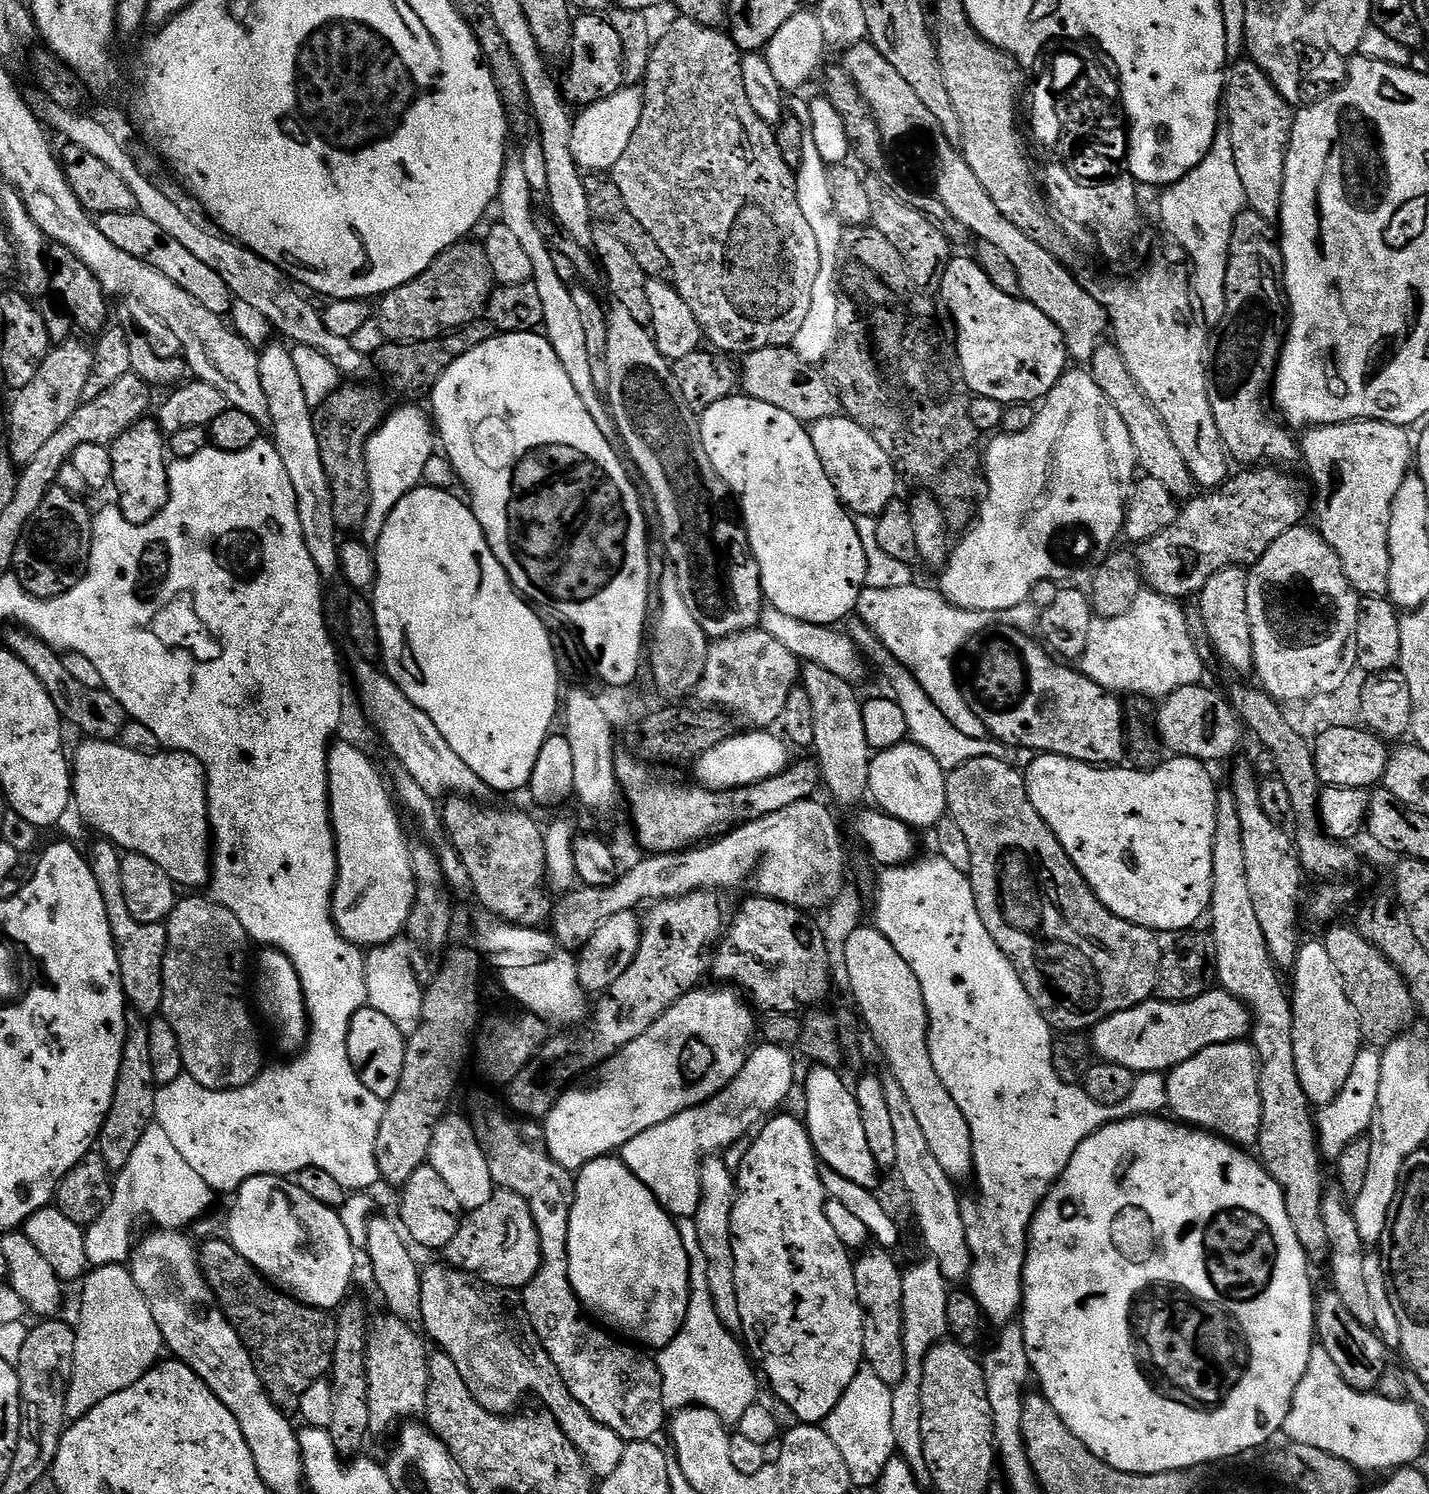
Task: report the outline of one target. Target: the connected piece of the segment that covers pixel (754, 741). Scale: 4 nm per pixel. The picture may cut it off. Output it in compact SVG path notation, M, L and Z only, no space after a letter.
M744 730L741 736L729 735L720 745L702 753L694 761L697 785L714 792L743 790L749 784L761 784L763 780L783 772L790 763L789 745L772 730Z

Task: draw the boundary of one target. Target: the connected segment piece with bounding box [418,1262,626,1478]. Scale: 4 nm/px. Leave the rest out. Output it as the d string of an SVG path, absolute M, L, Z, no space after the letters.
M444 1262L439 1263L430 1265L428 1269L424 1268L420 1273L421 1308L418 1320L419 1323L424 1323L423 1331L427 1339L431 1343L433 1340L437 1344L436 1348L457 1364L470 1394L486 1410L499 1414L515 1413L518 1408L516 1403L523 1396L537 1396L541 1400L539 1403L557 1420L570 1442L580 1451L592 1476L603 1478L614 1474L618 1462L622 1462L625 1440L614 1430L598 1423L570 1394L566 1382L562 1382L562 1374L558 1374L550 1354L546 1354L538 1334L530 1327L524 1315L521 1293L510 1288L496 1288L460 1268L451 1267Z

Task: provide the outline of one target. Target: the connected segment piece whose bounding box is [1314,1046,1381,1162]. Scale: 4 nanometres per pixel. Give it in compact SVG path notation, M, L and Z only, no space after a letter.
M1361 1047L1358 1058L1354 1058L1354 1066L1350 1069L1350 1078L1346 1078L1346 1086L1334 1102L1323 1105L1315 1113L1316 1135L1320 1141L1320 1155L1325 1161L1335 1162L1359 1136L1365 1135L1372 1127L1374 1110L1378 1102L1378 1082L1380 1081L1381 1053L1375 1047Z

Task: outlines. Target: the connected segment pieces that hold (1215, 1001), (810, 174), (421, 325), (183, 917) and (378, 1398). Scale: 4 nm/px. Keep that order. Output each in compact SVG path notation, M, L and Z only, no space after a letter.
M1209 990L1190 1001L1168 1003L1153 998L1130 1010L1101 1020L1091 1029L1093 1053L1101 1061L1126 1066L1137 1074L1177 1068L1206 1046L1244 1040L1252 1030L1252 1014L1238 998L1223 990Z
M808 148L802 152L800 167L795 169L798 206L802 206L802 214L806 218L806 222L810 222L810 230L814 230L814 238L818 240L820 269L818 270L818 278L814 282L814 294L810 294L810 310L806 310L806 318L796 335L794 351L806 362L817 366L823 365L823 360L836 352L836 341L842 336L841 297L838 295L836 255L845 225L841 224L838 214L834 210L834 198L830 194L828 169L829 165L820 153Z
M483 243L452 244L410 282L385 292L379 297L380 313L374 320L380 323L380 332L388 342L419 342L434 340L445 333L467 326L484 311L488 297L494 291L490 258L486 258Z
M204 894L177 899L166 921L168 941L162 970L162 1019L178 1034L187 1076L221 1092L254 1082L266 1067L260 1036L244 997L248 931L226 906Z
M384 1314L377 1324L375 1321L367 1339L365 1366L369 1378L369 1426L373 1433L395 1433L401 1425L408 1422L403 1420L425 1415L430 1352L424 1349L425 1337L411 1327L413 1325L409 1321Z

